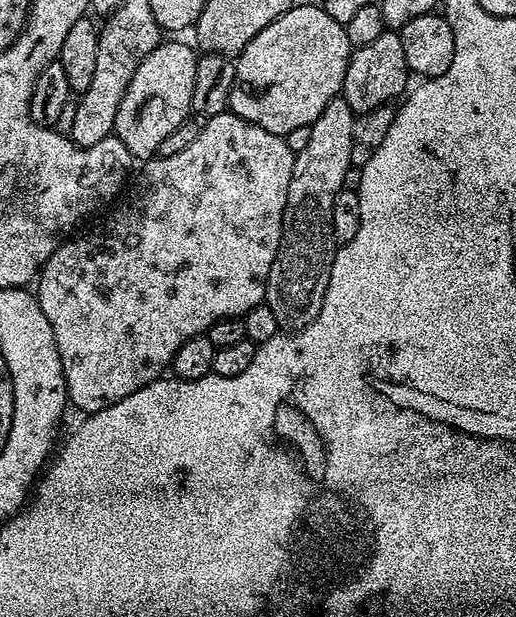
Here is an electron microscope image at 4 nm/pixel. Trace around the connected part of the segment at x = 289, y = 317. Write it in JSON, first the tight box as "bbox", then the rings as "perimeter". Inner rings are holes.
{"bbox":[265,96,356,331],"perimeter":[[[342,96],[334,97],[329,107],[325,107],[325,111],[321,111],[321,115],[311,124],[309,143],[305,149],[295,155],[287,192],[287,209],[283,213],[283,234],[269,271],[265,298],[265,304],[269,311],[273,311],[273,319],[277,319],[280,330],[298,331],[305,328],[313,323],[313,319],[317,319],[321,303],[325,303],[325,291],[329,287],[329,275],[337,248],[333,211],[337,207],[337,194],[343,189],[345,173],[352,167],[350,148],[355,118],[356,114],[351,112],[349,103]]]}

